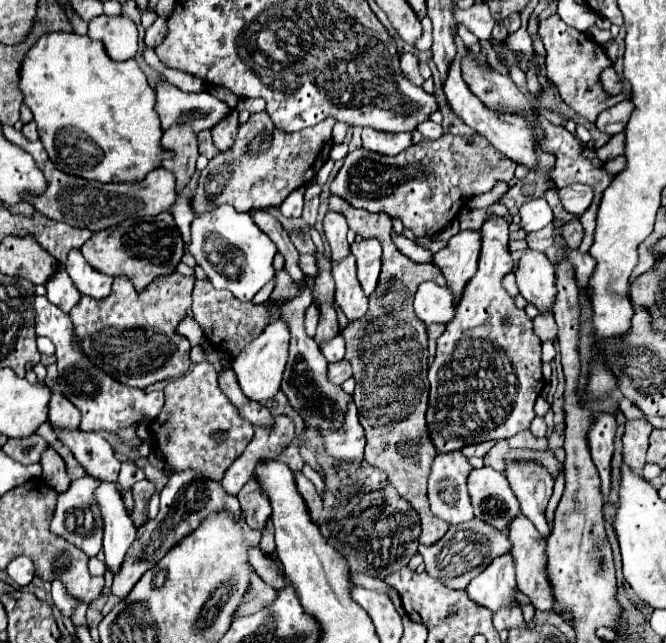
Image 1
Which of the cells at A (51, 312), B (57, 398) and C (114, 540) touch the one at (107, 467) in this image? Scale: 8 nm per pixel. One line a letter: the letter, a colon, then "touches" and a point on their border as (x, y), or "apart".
A: touches (85, 431)
B: touches (63, 428)
C: touches (108, 480)

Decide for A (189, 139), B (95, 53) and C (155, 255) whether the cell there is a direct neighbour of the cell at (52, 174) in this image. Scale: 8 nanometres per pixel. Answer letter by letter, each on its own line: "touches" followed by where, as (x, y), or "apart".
A: touches (172, 175)
B: touches (85, 177)
C: touches (129, 219)

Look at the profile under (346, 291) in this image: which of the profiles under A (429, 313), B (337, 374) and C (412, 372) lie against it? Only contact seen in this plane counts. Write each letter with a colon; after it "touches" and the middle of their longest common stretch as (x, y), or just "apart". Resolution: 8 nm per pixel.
A: apart
B: apart
C: touches (364, 314)

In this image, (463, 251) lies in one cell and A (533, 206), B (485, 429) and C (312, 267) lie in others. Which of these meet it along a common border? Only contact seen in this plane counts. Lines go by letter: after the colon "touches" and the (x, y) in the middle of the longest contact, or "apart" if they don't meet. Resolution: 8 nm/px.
A: apart
B: touches (476, 268)
C: apart

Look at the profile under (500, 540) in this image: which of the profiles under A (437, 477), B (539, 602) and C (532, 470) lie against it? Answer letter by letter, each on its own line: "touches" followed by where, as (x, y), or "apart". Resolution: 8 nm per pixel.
A: touches (462, 522)
B: touches (510, 541)
C: apart

